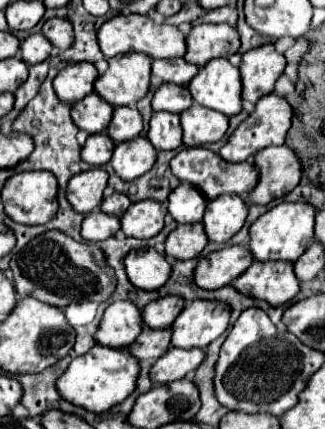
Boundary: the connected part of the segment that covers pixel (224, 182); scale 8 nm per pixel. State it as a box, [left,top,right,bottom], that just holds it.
[171,147,257,201]

